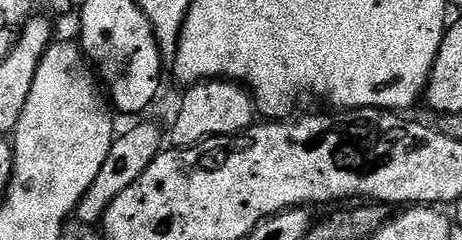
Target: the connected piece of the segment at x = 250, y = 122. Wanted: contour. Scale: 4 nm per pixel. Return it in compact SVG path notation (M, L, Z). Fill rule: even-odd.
M204 79L201 83L190 84L184 91L187 92L179 103L179 112L175 115L171 135L169 131L169 143L172 148L193 147L202 144L202 139L223 141L249 130L257 122L255 98L241 83L225 79Z

